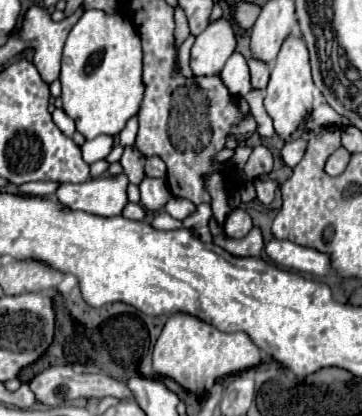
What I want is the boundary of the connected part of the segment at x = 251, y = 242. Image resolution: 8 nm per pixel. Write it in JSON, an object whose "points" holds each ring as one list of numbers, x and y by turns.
{"points":[[253,228,245,238,239,238,239,240,227,238,227,236,221,232,219,236,213,238,213,242,215,242,217,246,221,246,223,250,227,250,229,254,241,256,241,258,245,258,245,256,253,256,253,258,255,258,255,256,261,256,263,246,265,246,259,228]]}

